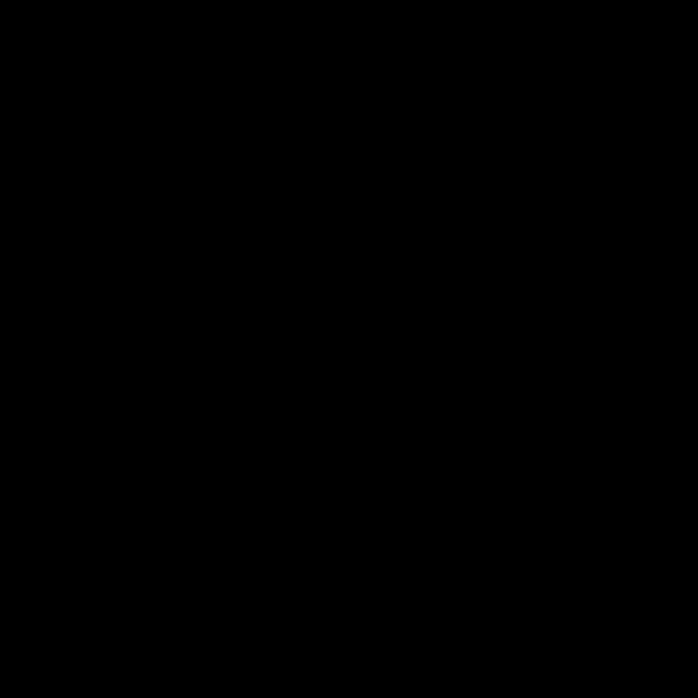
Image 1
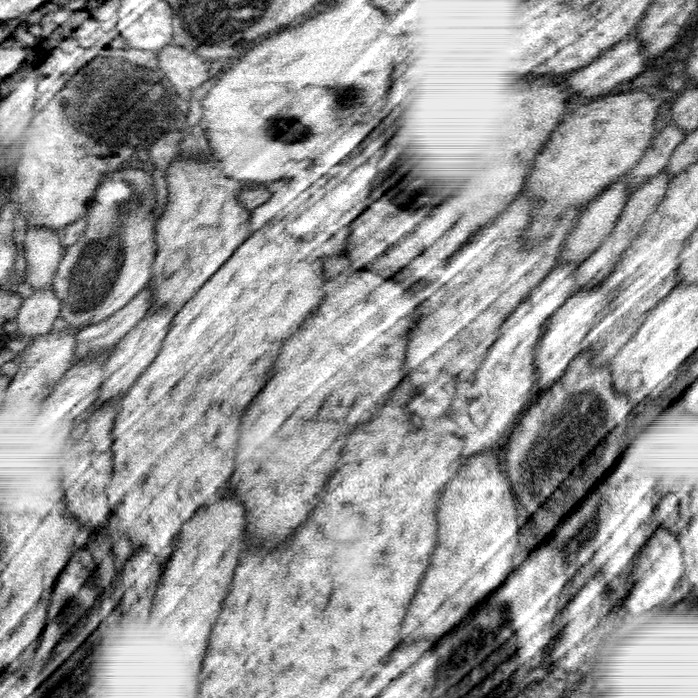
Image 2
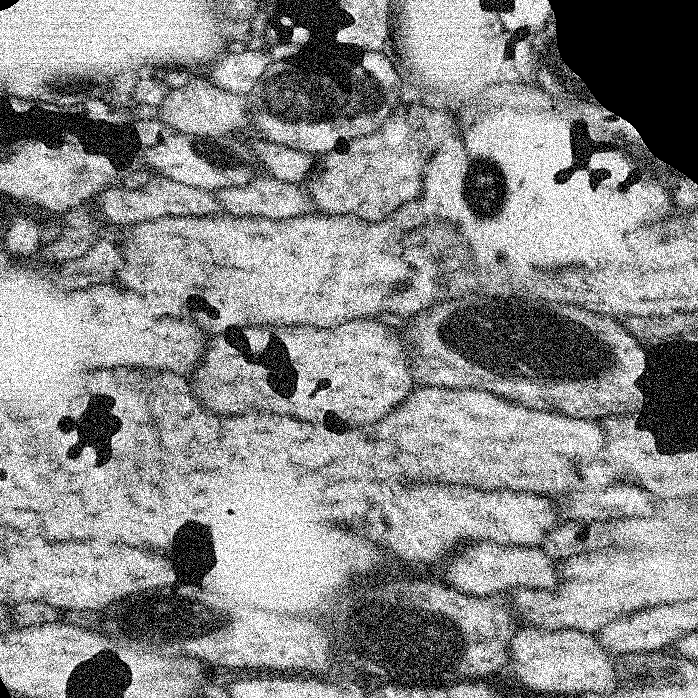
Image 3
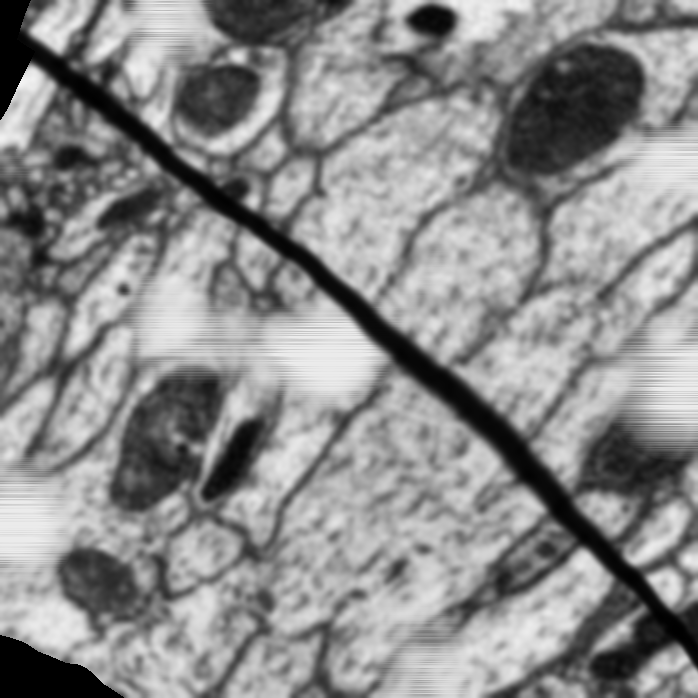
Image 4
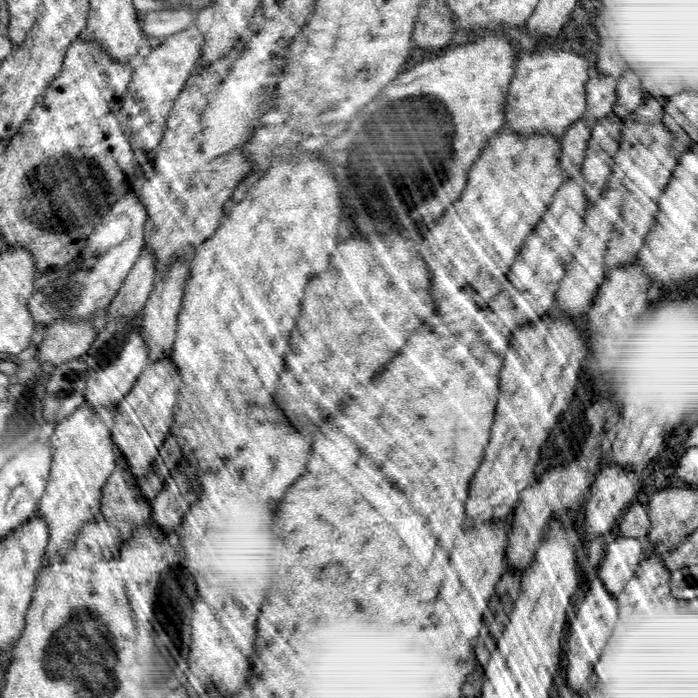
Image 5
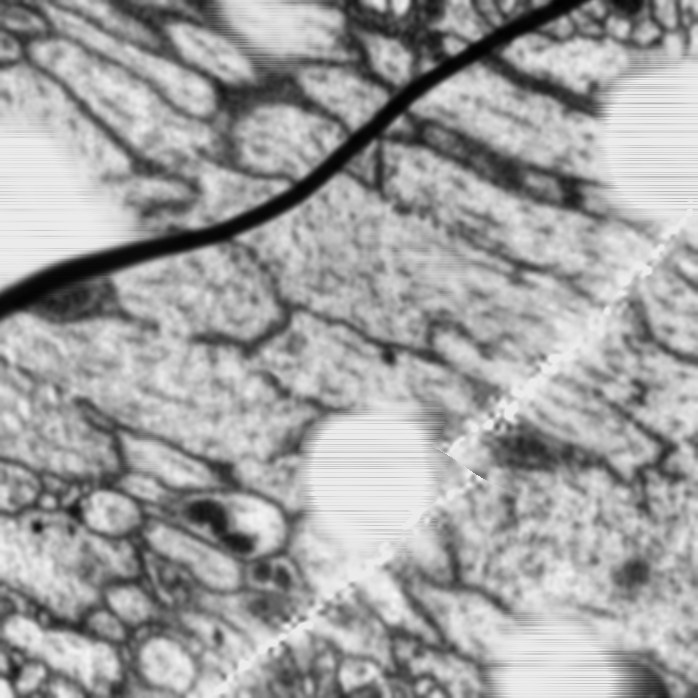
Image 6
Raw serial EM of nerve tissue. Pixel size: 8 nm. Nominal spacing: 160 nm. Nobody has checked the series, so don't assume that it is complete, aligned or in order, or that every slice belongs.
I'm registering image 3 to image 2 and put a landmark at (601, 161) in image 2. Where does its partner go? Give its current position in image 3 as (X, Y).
(622, 468)

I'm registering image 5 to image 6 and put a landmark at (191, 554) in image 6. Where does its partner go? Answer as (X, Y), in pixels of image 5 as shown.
(86, 296)

